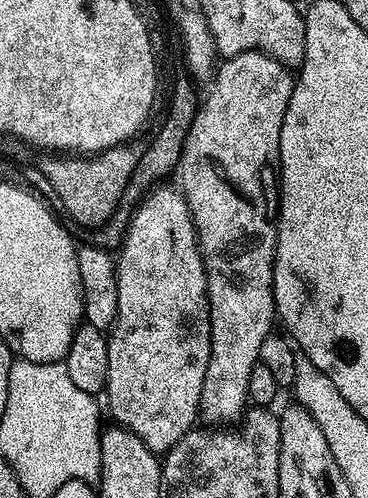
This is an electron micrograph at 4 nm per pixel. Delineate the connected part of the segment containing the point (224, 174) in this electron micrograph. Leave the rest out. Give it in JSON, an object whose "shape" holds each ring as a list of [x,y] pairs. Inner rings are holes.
{"shape":[[[260,50],[242,52],[233,58],[223,59],[219,63],[218,69],[211,79],[212,87],[208,90],[208,99],[199,103],[194,124],[190,124],[190,132],[186,136],[184,151],[180,157],[178,175],[180,174],[179,185],[182,187],[184,199],[188,201],[190,216],[194,220],[196,229],[196,239],[200,245],[200,254],[204,258],[204,271],[208,281],[208,303],[210,304],[210,364],[206,368],[206,380],[202,380],[202,400],[200,401],[199,417],[205,418],[207,425],[212,428],[228,428],[233,424],[239,423],[246,413],[249,405],[248,389],[250,388],[250,372],[254,364],[260,361],[260,349],[262,340],[266,340],[268,335],[273,333],[274,323],[277,321],[276,305],[272,295],[272,281],[274,280],[274,260],[276,259],[276,226],[268,219],[268,198],[264,195],[264,173],[268,170],[268,165],[275,163],[280,157],[280,129],[282,120],[286,116],[286,108],[290,104],[292,95],[292,83],[294,74],[289,67],[282,65],[277,58],[272,58],[269,54],[264,54]]]}

